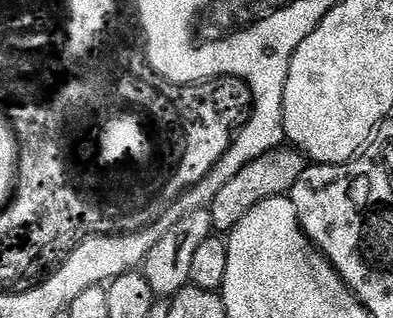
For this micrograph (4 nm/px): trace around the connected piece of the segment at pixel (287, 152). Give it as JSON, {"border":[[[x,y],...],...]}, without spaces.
{"border":[[[277,146],[270,152],[265,152],[260,158],[248,162],[248,166],[244,166],[244,170],[236,174],[236,178],[224,182],[224,186],[216,190],[216,198],[208,205],[214,223],[213,231],[218,234],[229,233],[230,229],[236,226],[236,222],[240,222],[240,218],[244,218],[244,214],[252,210],[252,206],[273,196],[290,193],[292,186],[296,186],[296,178],[300,178],[300,174],[304,174],[307,167],[306,157],[293,146]]]}

